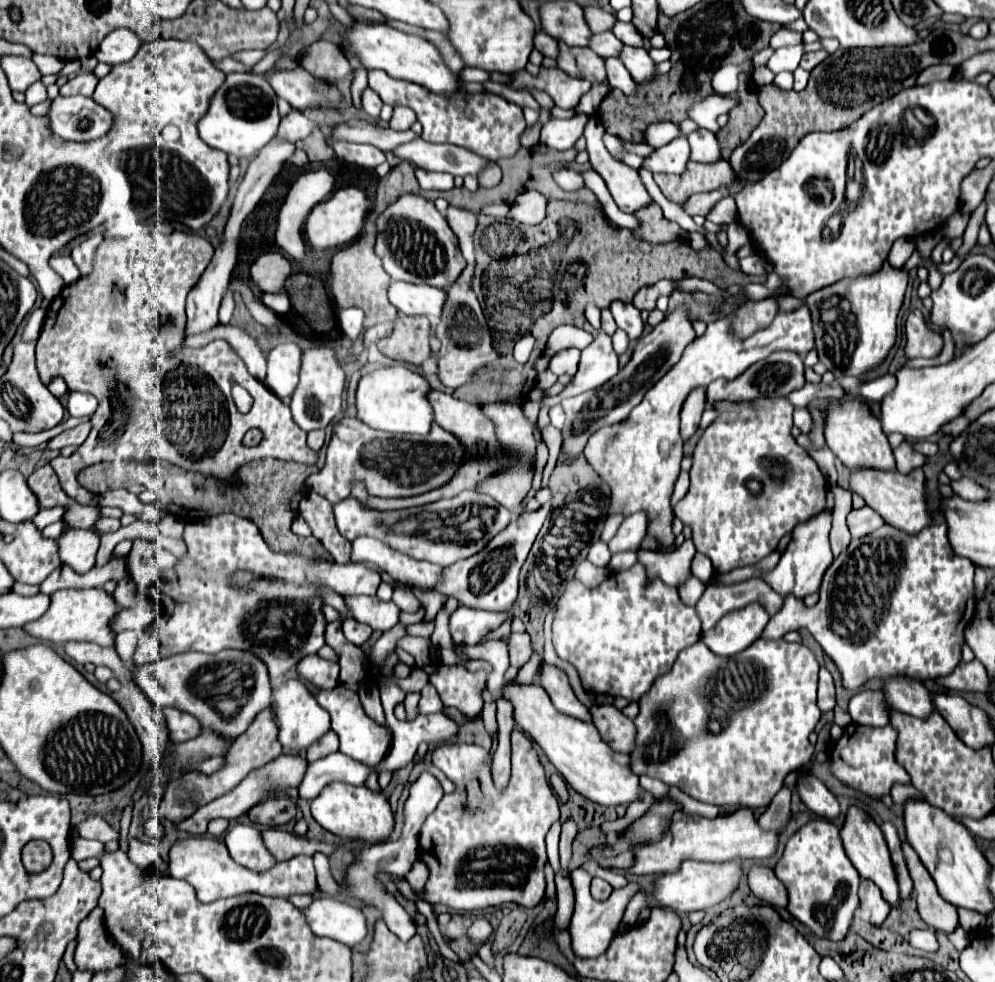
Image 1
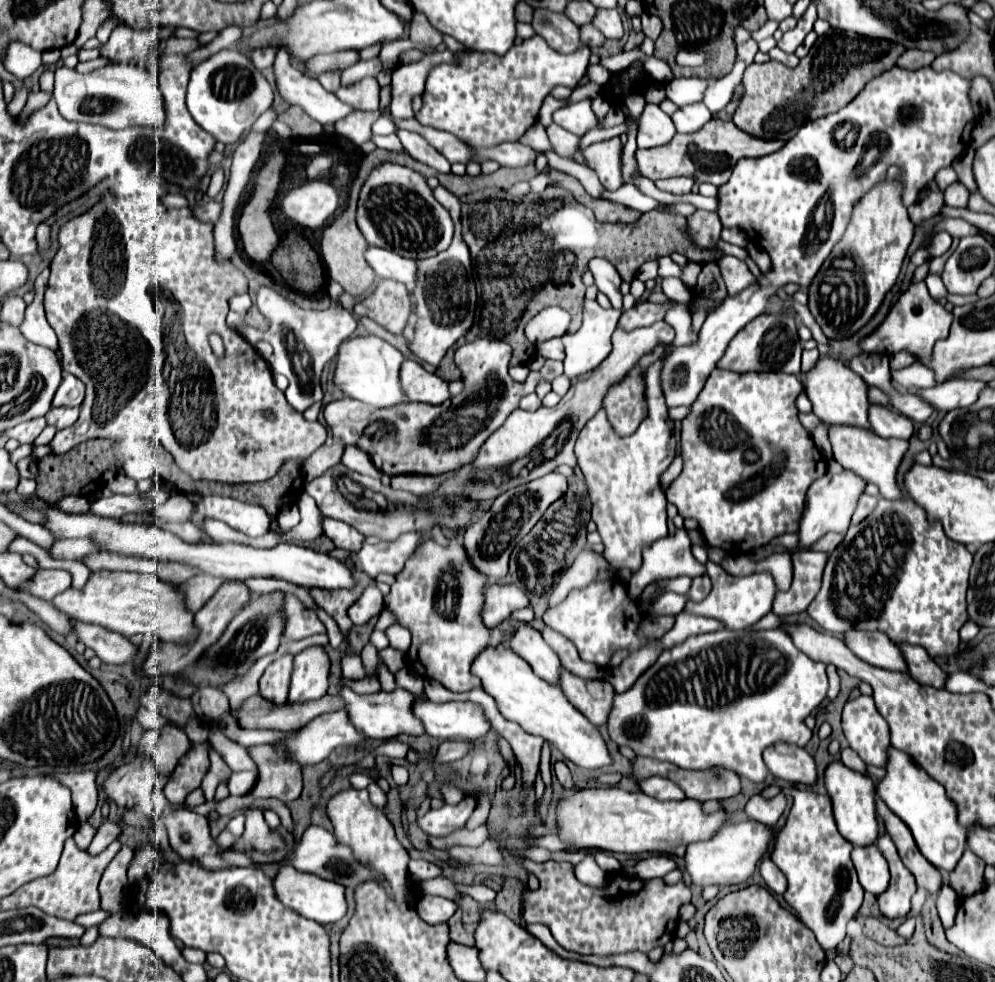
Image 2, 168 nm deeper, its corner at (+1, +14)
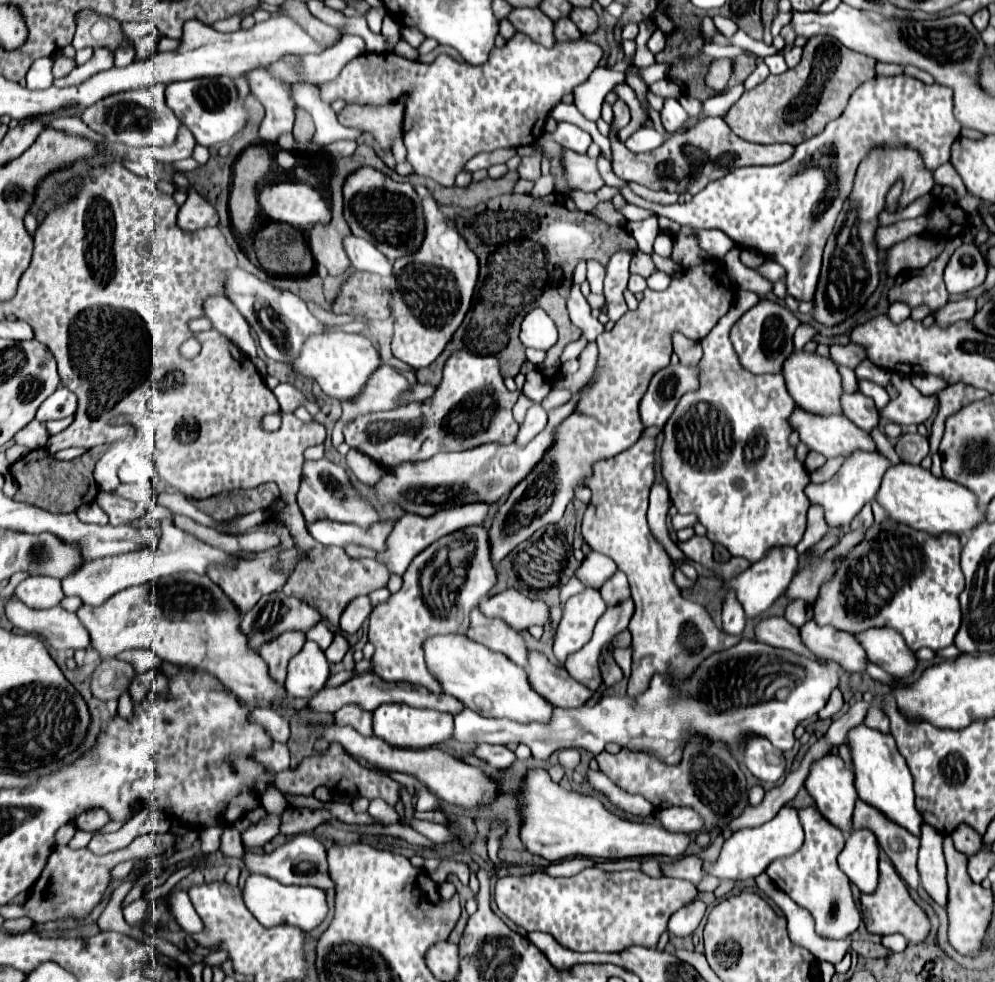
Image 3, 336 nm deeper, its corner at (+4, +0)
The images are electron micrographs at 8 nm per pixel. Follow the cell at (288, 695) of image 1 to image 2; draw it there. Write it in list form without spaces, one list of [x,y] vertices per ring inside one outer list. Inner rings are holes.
[[[311,646],[299,652],[293,662],[289,700],[305,702],[325,696],[329,688],[329,666],[331,662],[323,646]]]

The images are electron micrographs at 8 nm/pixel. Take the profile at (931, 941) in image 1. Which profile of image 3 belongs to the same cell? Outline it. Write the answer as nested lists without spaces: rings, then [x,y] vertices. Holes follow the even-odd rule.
[[[890,934],[890,936],[884,936],[884,938],[882,938],[882,944],[893,953],[904,952],[908,946],[906,938],[902,938],[901,934]]]

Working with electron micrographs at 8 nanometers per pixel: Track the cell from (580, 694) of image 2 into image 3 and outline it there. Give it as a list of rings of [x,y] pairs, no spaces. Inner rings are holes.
[[[532,650],[528,678],[534,690],[538,690],[538,694],[542,694],[556,708],[578,708],[592,698],[592,690],[574,682],[564,666],[556,666],[548,662],[544,654]]]

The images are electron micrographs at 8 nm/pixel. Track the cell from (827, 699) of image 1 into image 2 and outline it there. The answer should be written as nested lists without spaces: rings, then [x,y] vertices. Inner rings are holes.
[[[827,666],[827,676],[829,676],[829,692],[827,692],[827,698],[829,700],[835,700],[835,696],[839,694],[839,674],[837,674],[837,668],[835,666]]]

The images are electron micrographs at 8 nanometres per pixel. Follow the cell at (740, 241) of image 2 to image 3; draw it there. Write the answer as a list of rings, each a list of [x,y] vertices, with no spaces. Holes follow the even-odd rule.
[[[696,230],[696,234],[700,246],[716,260],[722,260],[734,248],[734,242],[726,238],[726,234],[722,234],[720,230]]]

